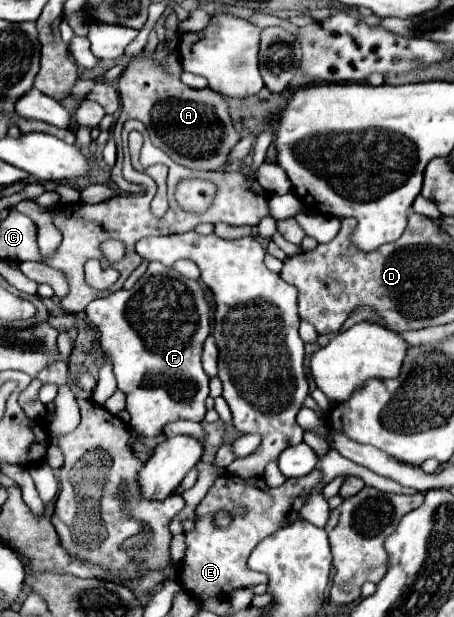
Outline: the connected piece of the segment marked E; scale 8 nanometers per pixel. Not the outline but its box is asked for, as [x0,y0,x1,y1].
[179,469,319,597]

